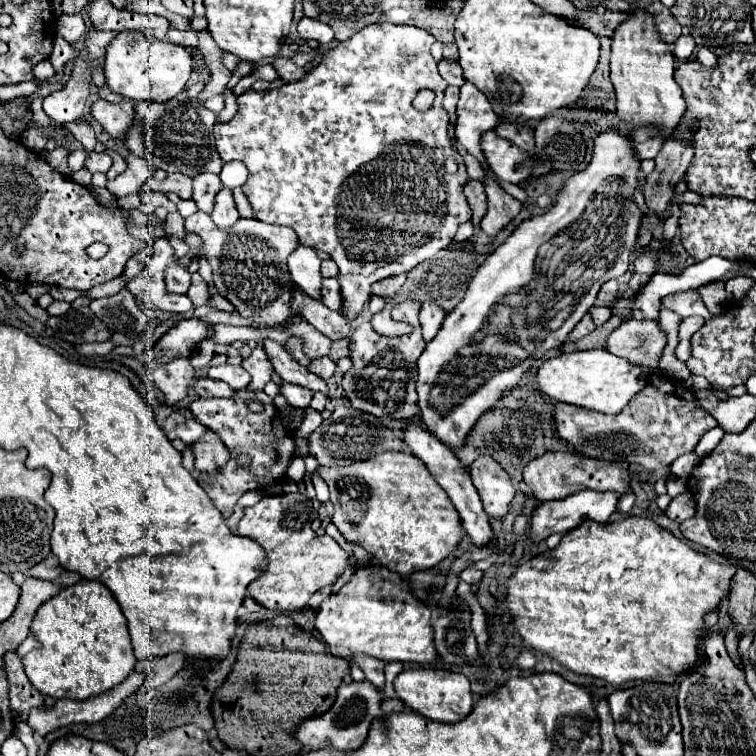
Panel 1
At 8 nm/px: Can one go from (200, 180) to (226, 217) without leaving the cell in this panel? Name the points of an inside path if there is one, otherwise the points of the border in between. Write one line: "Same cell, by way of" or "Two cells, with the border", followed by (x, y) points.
Two cells, with the border (211, 215), (214, 212), (215, 194), (218, 194), (219, 190), (222, 190), (223, 188)

